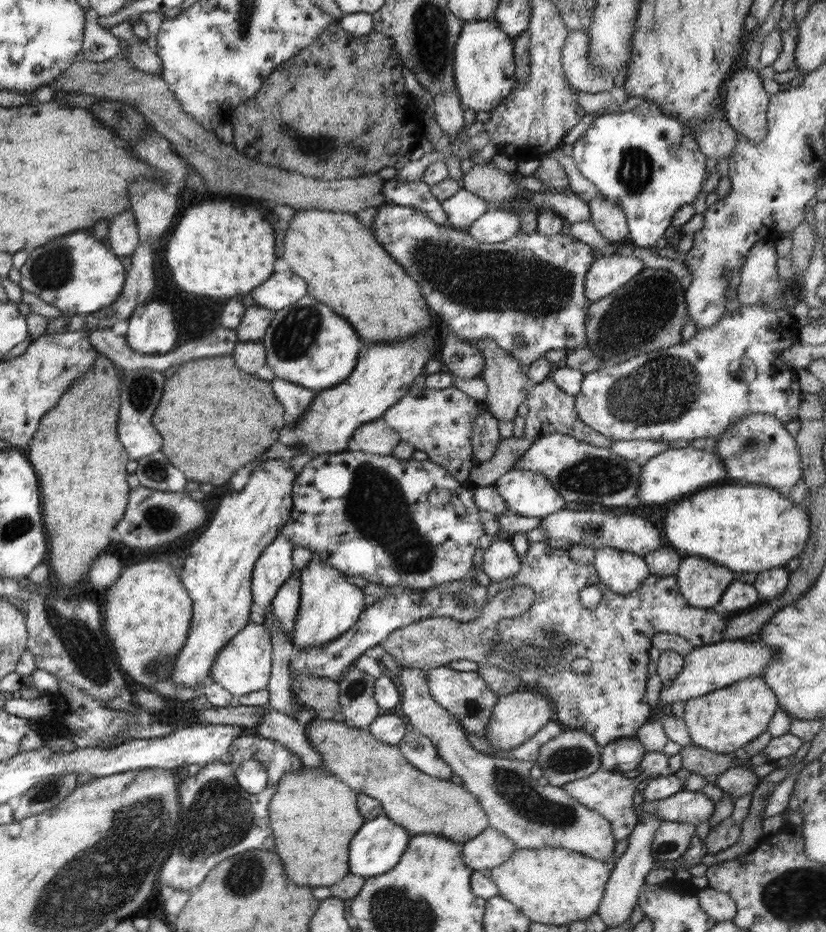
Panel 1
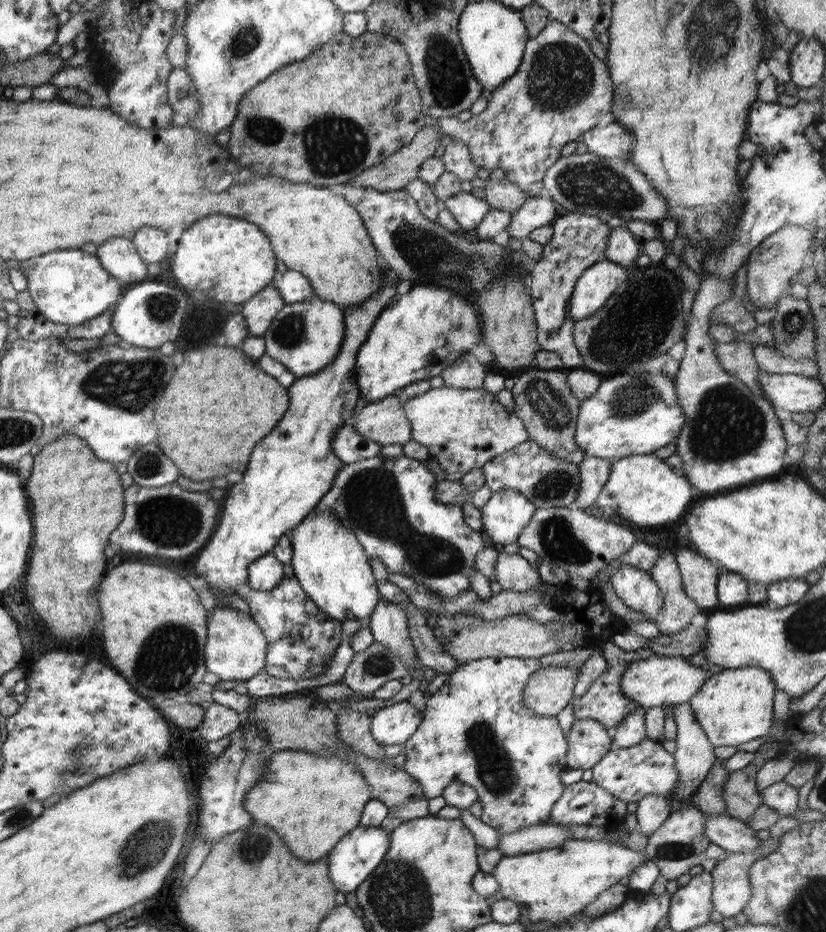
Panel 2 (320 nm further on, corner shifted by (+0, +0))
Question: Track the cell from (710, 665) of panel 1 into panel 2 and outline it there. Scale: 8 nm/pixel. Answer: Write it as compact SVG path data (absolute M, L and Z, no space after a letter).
M652 655L646 659L632 661L622 673L619 690L622 694L637 702L644 709L652 707L672 707L687 703L695 692L706 682L710 665L704 667L692 665L690 658L662 657Z

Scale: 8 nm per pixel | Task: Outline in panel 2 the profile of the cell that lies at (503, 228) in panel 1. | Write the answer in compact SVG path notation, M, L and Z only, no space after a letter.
M542 194L528 197L524 204L511 214L511 221L506 231L510 238L521 240L532 230L550 225L554 218L556 218L556 204L549 196Z

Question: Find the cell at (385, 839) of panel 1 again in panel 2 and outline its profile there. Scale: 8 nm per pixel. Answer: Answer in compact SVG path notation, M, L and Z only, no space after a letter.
M360 825L347 832L334 846L334 850L330 850L330 854L328 854L330 878L336 886L336 890L340 890L344 894L354 892L382 862L389 846L389 834L381 826Z

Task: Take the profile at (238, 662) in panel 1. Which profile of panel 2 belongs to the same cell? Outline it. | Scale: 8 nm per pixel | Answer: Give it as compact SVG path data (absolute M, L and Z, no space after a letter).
M214 608L208 614L207 639L203 648L204 664L207 670L217 674L220 680L250 680L265 667L267 648L268 640L266 640L262 629L248 614L232 608Z

